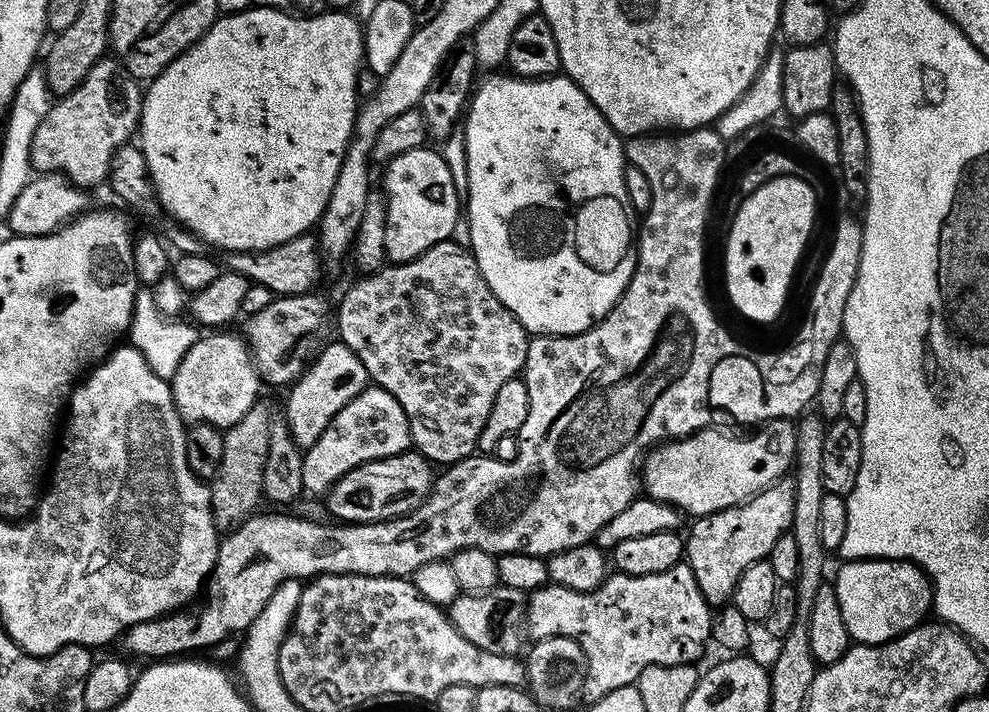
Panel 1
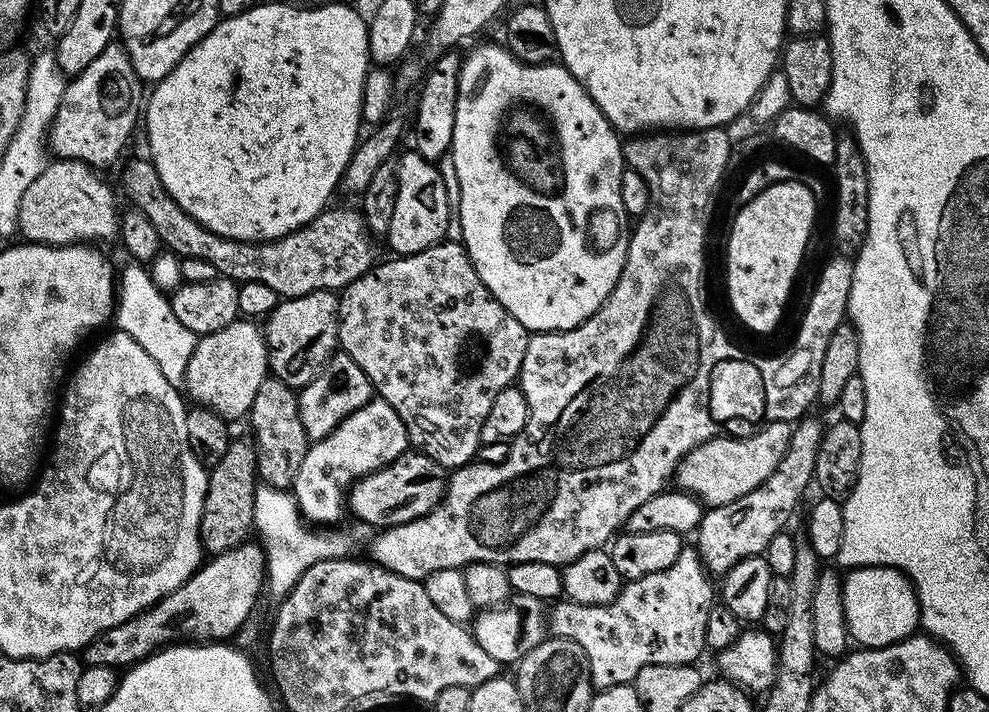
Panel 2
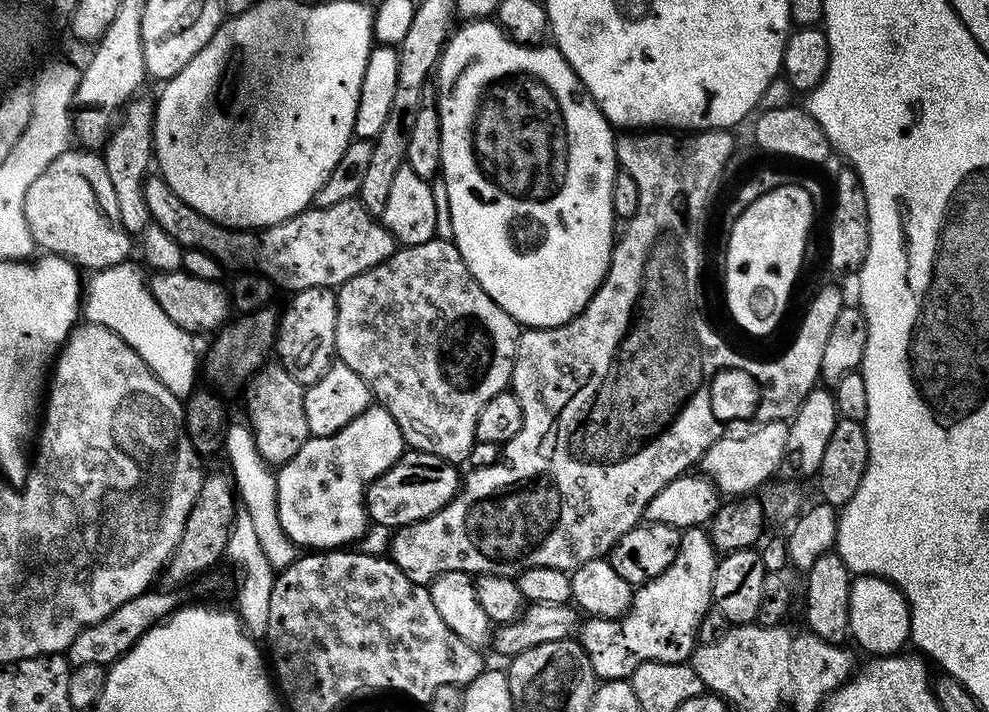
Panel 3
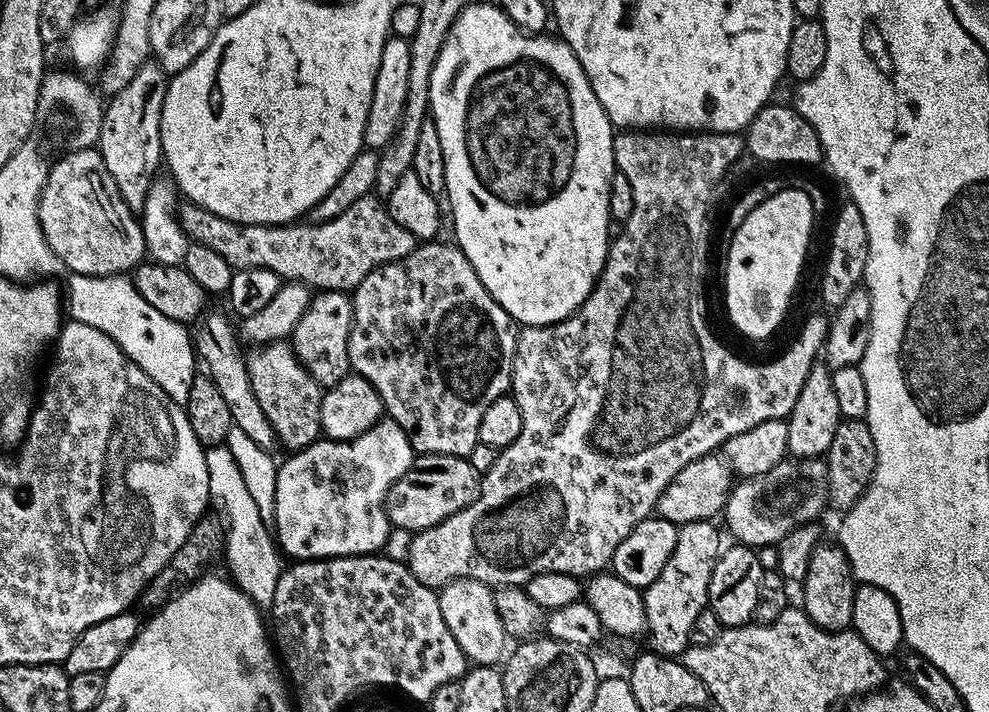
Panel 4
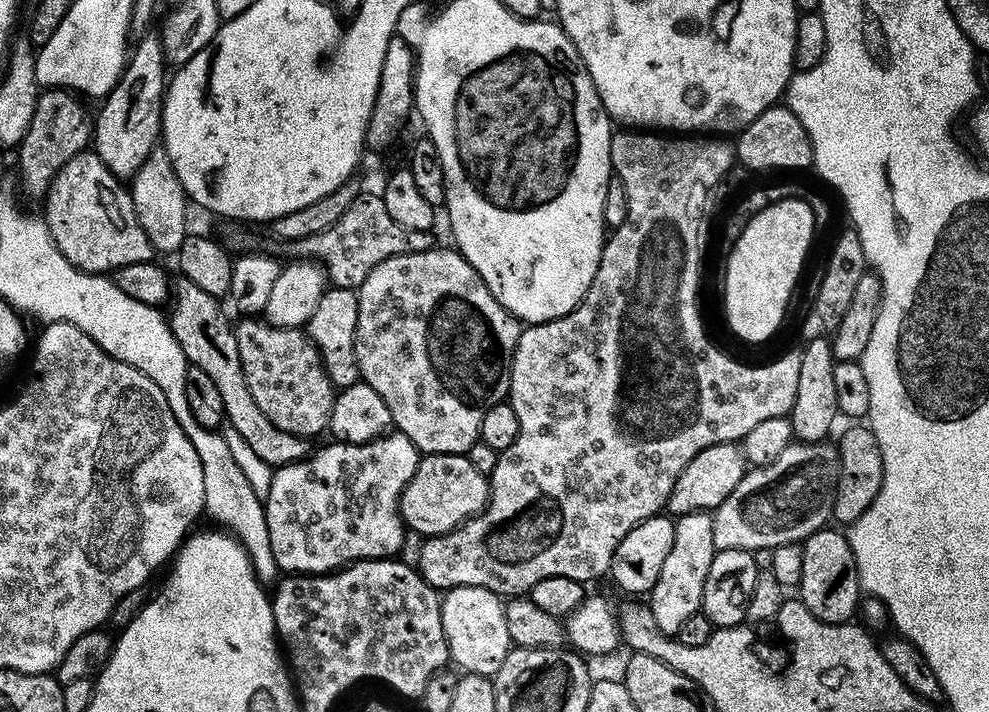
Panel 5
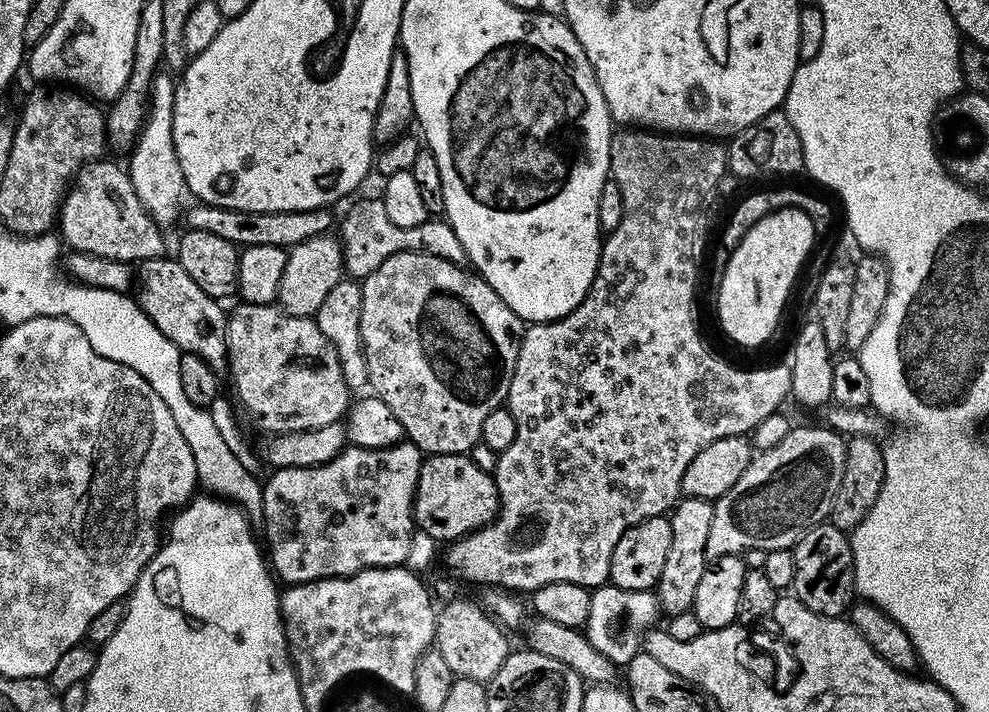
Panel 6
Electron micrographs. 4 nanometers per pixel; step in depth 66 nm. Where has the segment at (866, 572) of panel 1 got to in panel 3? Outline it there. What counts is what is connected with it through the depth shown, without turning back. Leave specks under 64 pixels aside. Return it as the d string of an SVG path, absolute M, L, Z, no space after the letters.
M856 576L850 590L850 626L851 639L860 643L869 657L890 656L901 651L905 643L909 643L910 610L908 600L888 581L877 576Z

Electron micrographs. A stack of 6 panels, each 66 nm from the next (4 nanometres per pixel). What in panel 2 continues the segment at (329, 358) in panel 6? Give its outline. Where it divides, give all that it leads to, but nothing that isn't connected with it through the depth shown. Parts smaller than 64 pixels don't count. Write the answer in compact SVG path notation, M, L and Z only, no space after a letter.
M275 378L264 380L262 386L258 386L258 394L254 394L252 409L246 420L252 423L250 436L256 446L257 477L270 487L291 489L310 443L306 430L302 430L302 418L298 414L297 389Z

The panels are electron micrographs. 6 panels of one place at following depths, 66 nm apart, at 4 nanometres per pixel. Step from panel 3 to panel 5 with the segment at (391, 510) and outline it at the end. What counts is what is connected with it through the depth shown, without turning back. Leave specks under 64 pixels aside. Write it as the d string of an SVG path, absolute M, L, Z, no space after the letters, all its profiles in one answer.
M421 455L418 466L414 470L414 478L410 478L410 482L400 495L400 517L404 520L405 529L417 531L424 538L453 532L457 526L465 524L471 516L477 516L488 505L489 483L489 477L478 474L478 470L474 470L474 462L470 462L467 455Z

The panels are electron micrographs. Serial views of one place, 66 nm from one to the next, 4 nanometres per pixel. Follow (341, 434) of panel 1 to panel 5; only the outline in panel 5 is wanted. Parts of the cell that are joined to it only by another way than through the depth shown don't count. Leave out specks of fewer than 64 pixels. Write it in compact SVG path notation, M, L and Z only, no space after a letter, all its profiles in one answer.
M392 430L365 444L331 443L317 452L315 449L311 455L296 464L287 464L273 471L269 494L263 501L266 526L270 526L270 546L274 549L274 562L281 573L323 576L326 572L337 571L358 560L383 560L395 557L404 544L406 529L404 520L400 517L400 495L410 482L410 478L414 478L414 470L421 458L421 453L417 452L414 442L410 442L410 438L406 438L402 433Z

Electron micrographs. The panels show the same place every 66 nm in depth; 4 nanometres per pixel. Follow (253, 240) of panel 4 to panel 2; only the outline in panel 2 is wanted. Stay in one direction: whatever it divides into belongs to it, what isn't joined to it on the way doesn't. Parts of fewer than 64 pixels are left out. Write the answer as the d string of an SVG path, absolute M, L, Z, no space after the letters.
M143 155L136 156L128 165L124 168L124 192L128 195L128 204L131 207L136 208L142 214L146 214L146 218L150 218L150 223L154 225L154 231L157 232L161 245L169 252L175 253L179 258L184 259L186 257L199 258L203 261L209 262L210 266L214 266L217 277L224 277L235 281L236 284L242 285L246 282L263 282L265 286L270 286L270 290L276 292L277 297L280 298L298 298L302 294L310 294L314 290L343 290L348 287L350 282L354 282L362 274L369 272L373 266L377 263L378 257L376 257L376 248L374 243L374 237L369 232L367 226L364 224L363 215L355 207L352 208L335 208L335 206L329 206L324 211L318 213L315 218L310 222L306 222L298 230L294 230L290 234L286 234L282 238L277 240L259 240L258 242L242 242L241 240L235 240L234 238L222 238L218 234L214 234L210 230L206 230L201 224L194 218L190 218L190 214L186 214L182 210L182 206L178 206L178 202L174 202L174 198L170 198L170 194L166 190L166 186L162 186L162 178L158 178L158 170L152 165L151 159L145 158Z

